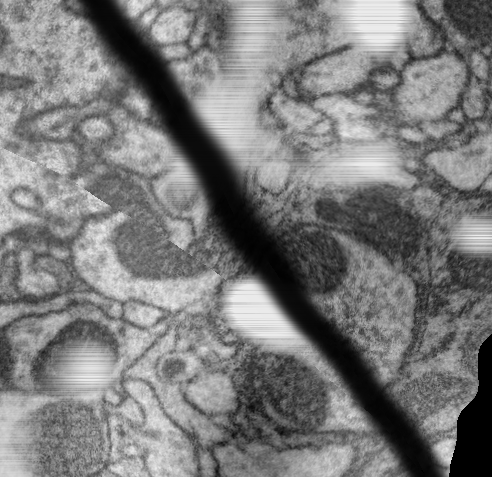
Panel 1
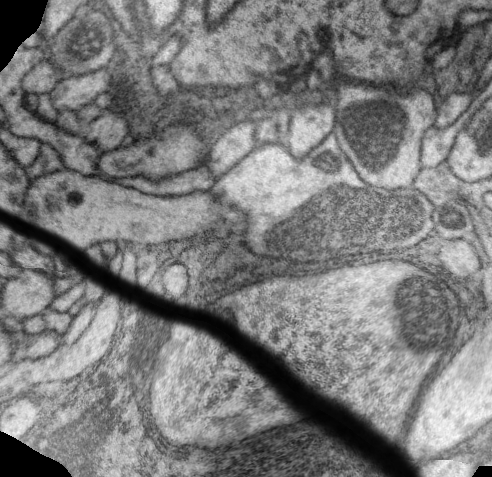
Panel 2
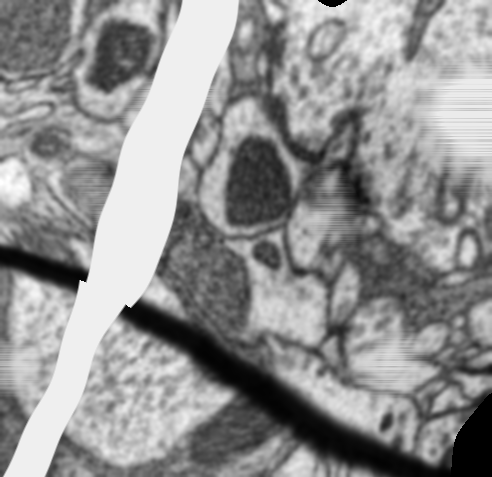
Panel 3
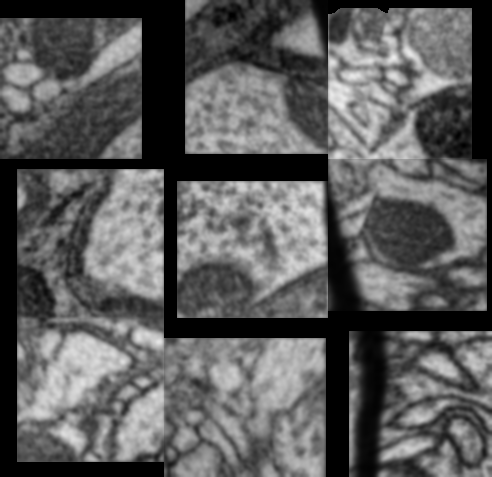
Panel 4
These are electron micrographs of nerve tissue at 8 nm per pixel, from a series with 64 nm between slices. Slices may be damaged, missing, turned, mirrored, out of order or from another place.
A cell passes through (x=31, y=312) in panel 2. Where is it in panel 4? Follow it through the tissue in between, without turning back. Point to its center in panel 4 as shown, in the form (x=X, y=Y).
(x=143, y=432)

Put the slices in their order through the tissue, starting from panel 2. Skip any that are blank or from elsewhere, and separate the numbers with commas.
2, 3, 1, 4

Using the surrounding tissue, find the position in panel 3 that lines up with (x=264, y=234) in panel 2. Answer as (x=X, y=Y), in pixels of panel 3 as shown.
(x=245, y=339)

